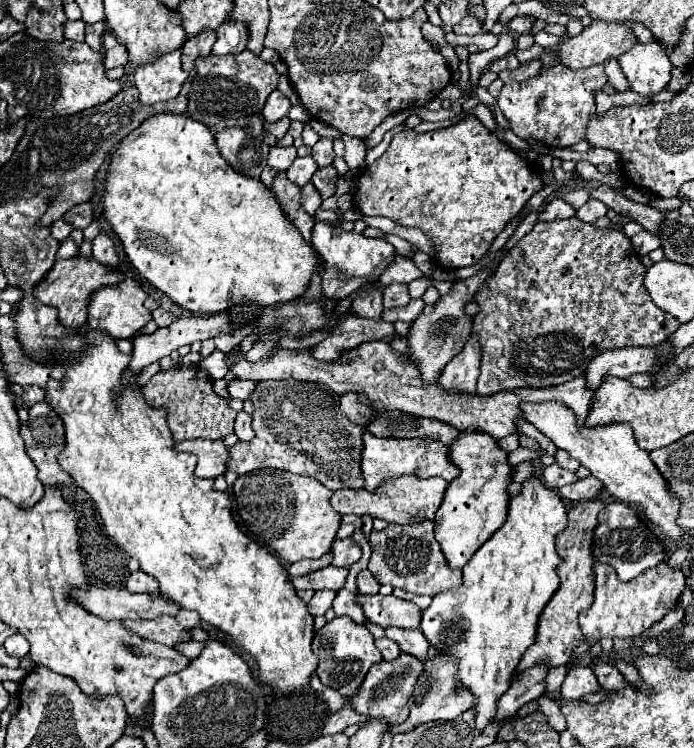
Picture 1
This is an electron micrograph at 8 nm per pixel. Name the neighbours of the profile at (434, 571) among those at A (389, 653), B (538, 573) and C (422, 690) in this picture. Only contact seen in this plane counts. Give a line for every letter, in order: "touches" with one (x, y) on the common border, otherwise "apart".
A: apart
B: touches (452, 588)
C: apart

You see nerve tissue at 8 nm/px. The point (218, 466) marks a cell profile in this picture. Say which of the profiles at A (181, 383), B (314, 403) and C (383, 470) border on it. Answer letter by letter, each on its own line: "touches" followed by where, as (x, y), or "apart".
A: touches (200, 437)
B: touches (230, 458)
C: apart

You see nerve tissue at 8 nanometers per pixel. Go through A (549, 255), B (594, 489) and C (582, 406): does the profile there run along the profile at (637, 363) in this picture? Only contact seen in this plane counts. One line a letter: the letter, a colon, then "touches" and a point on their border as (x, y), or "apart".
A: touches (615, 348)
B: apart
C: touches (585, 385)

